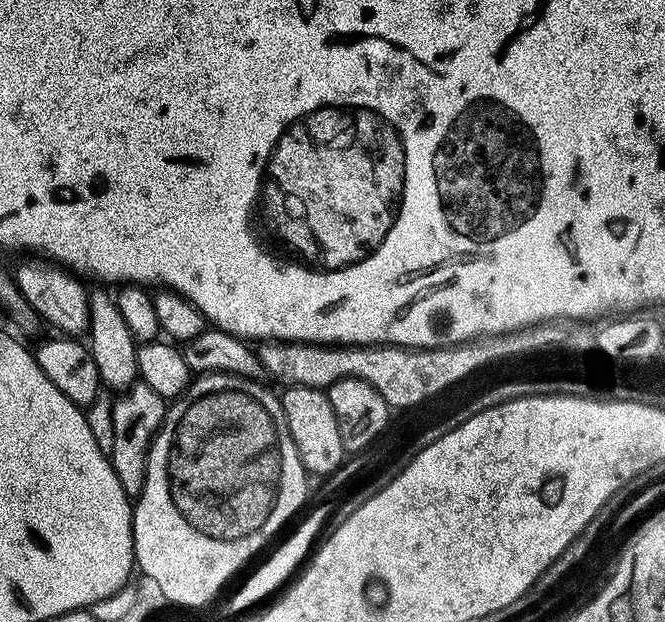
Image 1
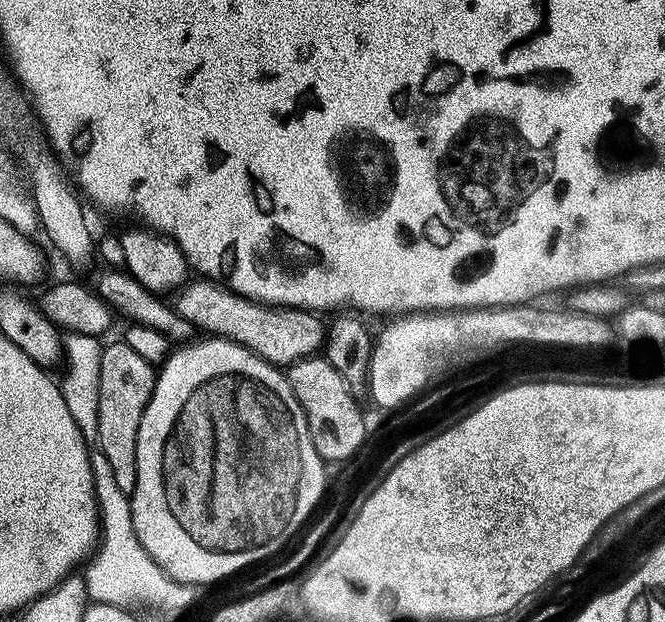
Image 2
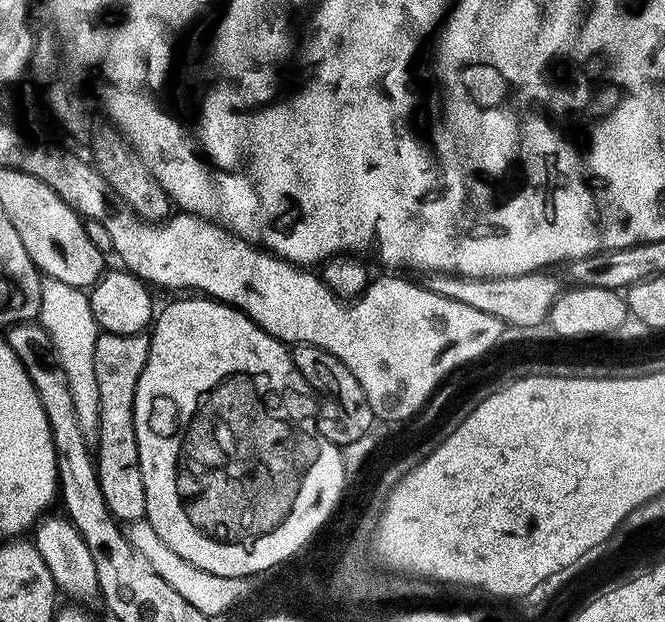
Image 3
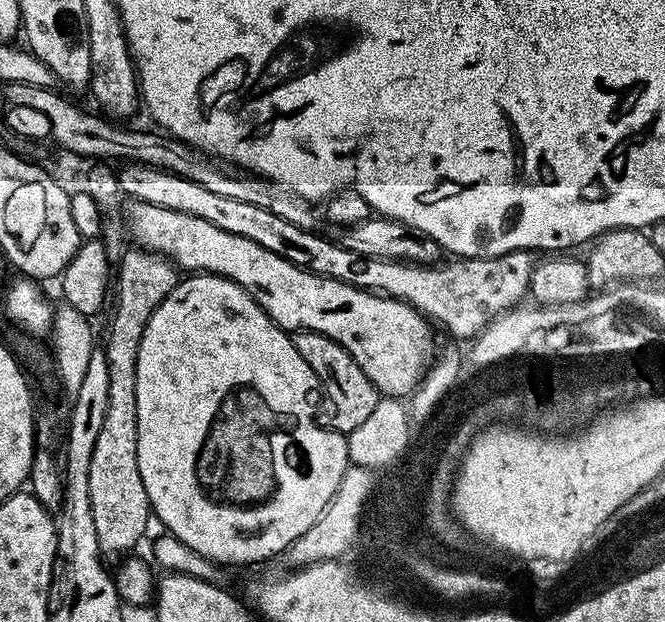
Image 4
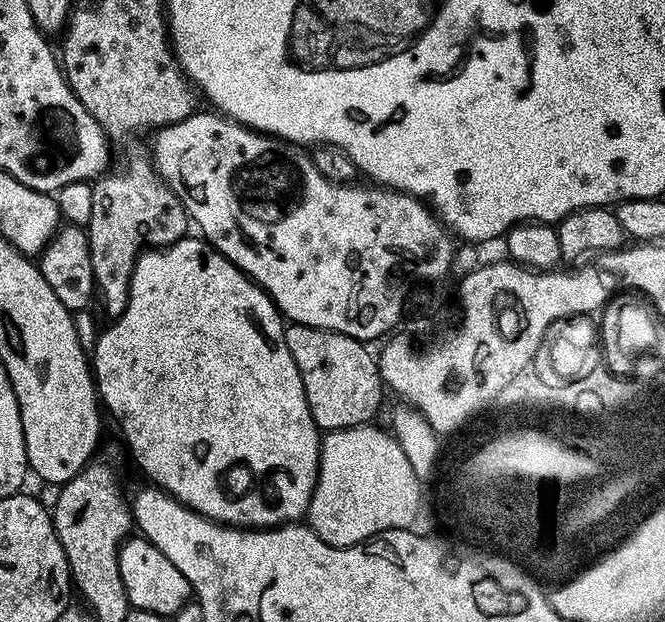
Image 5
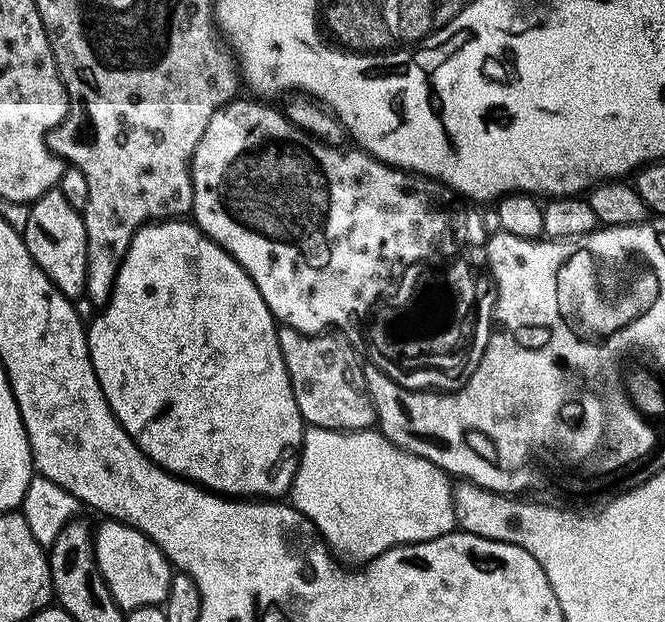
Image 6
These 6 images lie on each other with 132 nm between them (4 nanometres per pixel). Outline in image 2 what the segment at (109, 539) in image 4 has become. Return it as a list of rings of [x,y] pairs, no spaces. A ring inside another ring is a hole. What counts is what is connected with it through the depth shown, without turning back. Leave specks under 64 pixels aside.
[[[116,338],[113,344],[103,345],[102,370],[98,378],[98,446],[110,461],[114,482],[118,482],[118,487],[129,494],[135,490],[138,478],[138,426],[154,394],[157,375],[157,369],[153,364],[146,362],[146,358],[141,358],[129,344],[124,343],[123,339]]]

